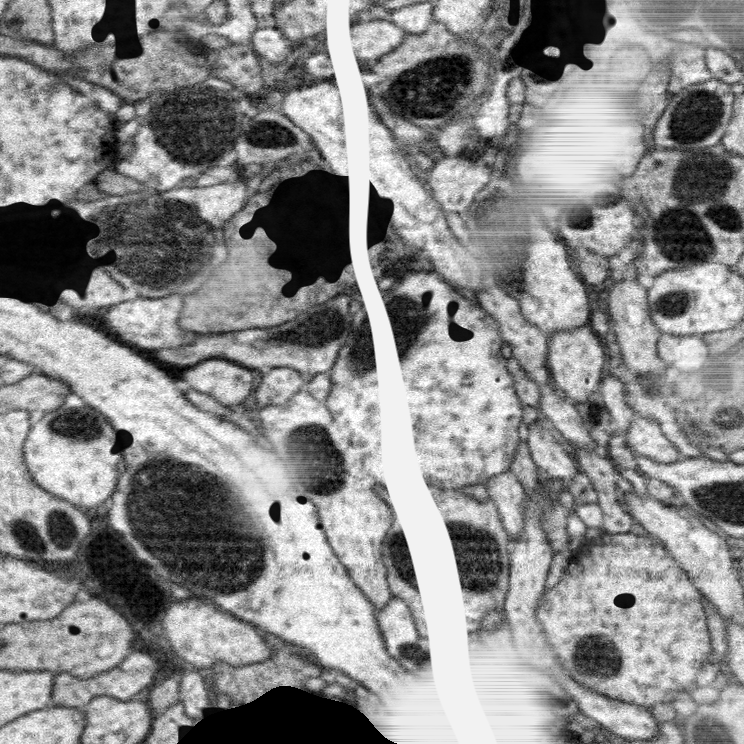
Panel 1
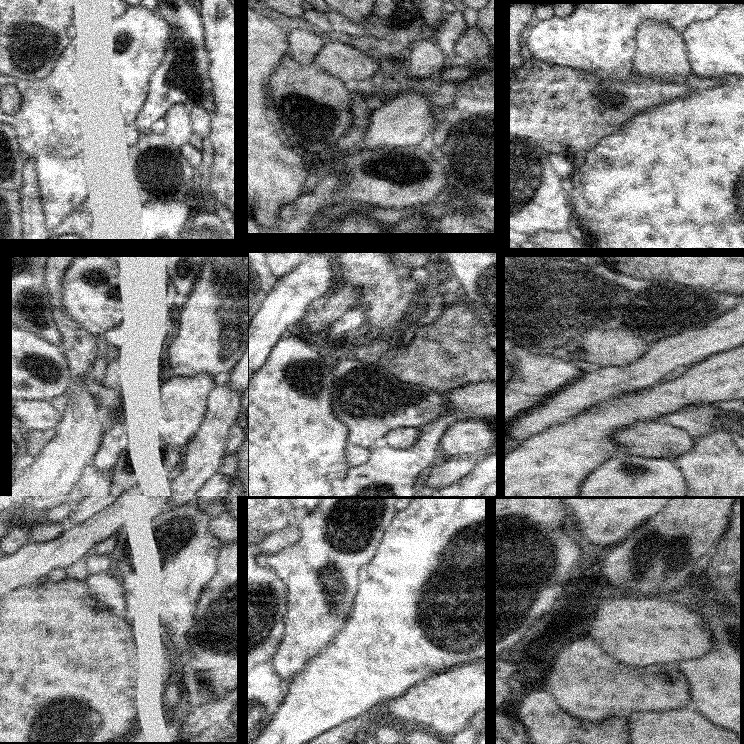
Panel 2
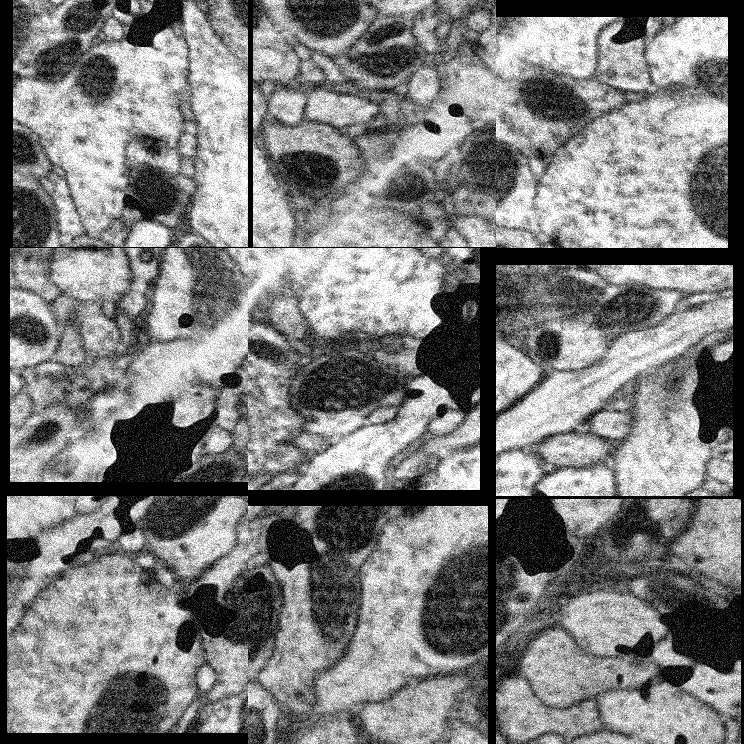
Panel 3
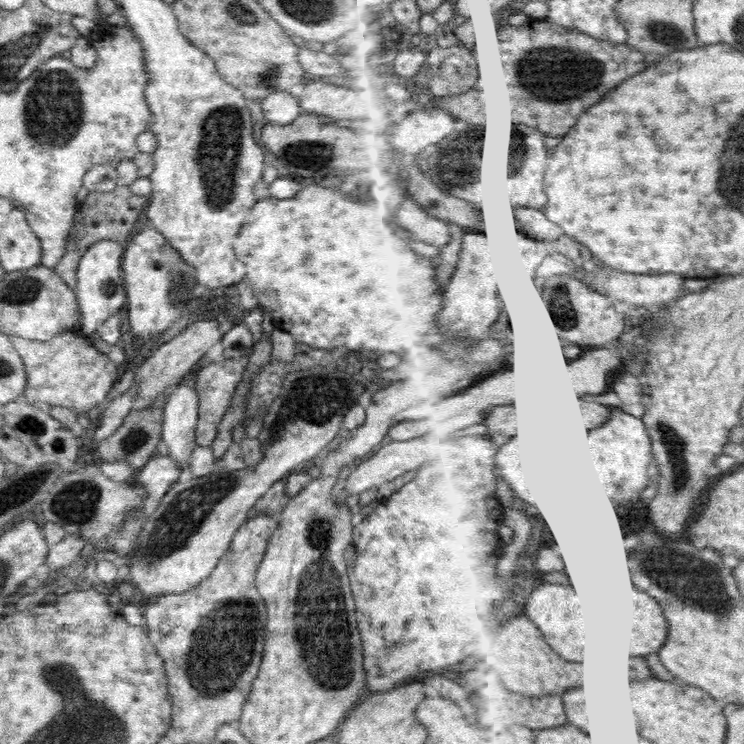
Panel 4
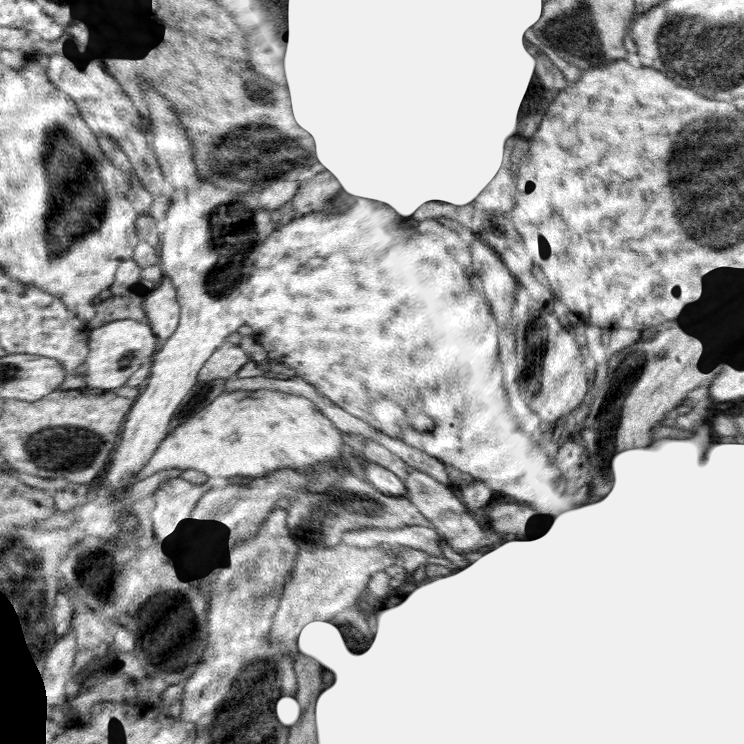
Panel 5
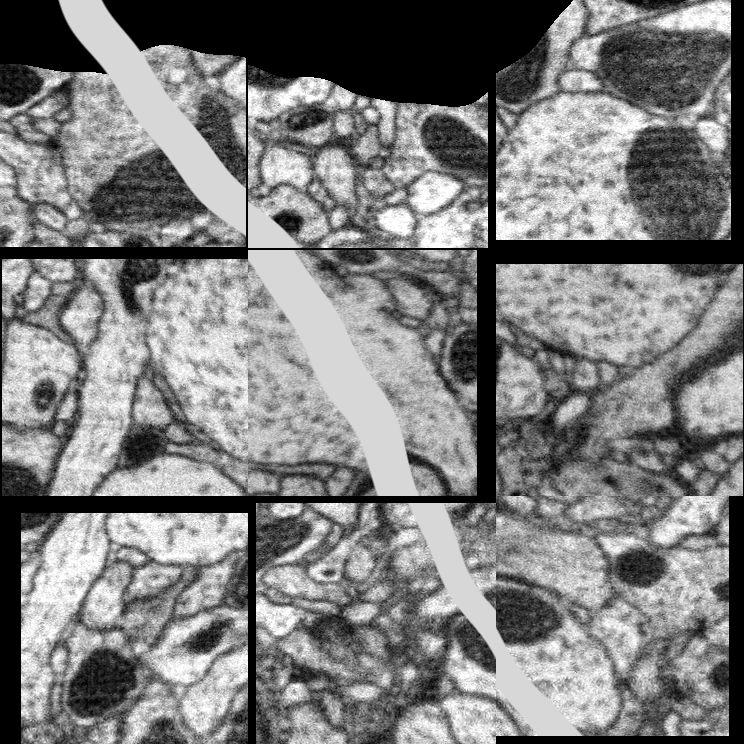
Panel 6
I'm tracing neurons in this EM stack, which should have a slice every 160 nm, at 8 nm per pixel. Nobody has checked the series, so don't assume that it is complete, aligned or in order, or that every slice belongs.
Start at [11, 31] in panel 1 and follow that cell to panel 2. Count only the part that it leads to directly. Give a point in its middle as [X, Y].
[661, 53]

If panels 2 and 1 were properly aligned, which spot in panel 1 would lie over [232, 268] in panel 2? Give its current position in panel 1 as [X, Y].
[507, 200]

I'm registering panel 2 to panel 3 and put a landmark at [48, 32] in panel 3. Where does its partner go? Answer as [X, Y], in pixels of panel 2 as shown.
[30, 28]

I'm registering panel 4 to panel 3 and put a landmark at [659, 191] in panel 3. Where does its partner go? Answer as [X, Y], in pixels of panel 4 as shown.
[690, 169]

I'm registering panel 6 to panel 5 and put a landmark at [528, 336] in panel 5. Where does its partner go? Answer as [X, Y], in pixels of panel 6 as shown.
[460, 348]

